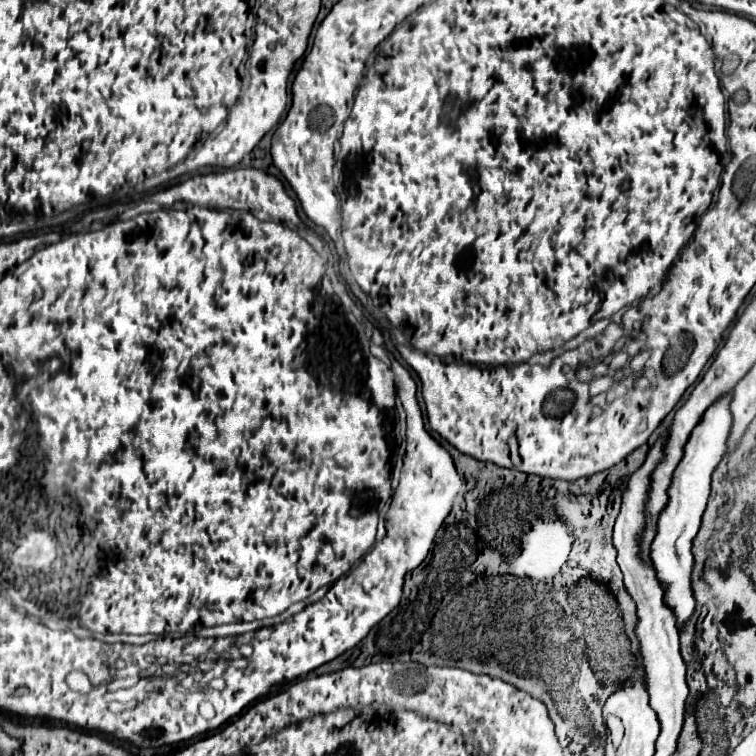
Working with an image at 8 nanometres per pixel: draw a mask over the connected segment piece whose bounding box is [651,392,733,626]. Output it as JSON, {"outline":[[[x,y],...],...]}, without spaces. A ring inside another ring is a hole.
{"outline":[[[723,394],[723,398],[717,398],[703,414],[701,422],[693,428],[691,436],[687,438],[687,444],[683,446],[683,458],[675,466],[675,472],[671,474],[671,486],[667,488],[667,506],[659,514],[657,520],[657,534],[651,542],[651,560],[655,564],[659,582],[665,586],[665,600],[675,610],[679,626],[693,614],[695,610],[695,598],[691,592],[691,568],[693,568],[693,554],[691,554],[691,542],[697,536],[701,516],[707,506],[709,498],[709,484],[711,484],[711,472],[727,452],[727,440],[731,434],[731,398],[733,394]]]}

